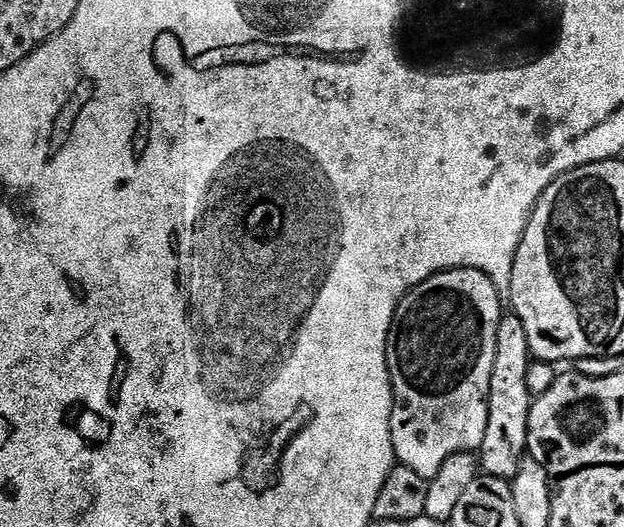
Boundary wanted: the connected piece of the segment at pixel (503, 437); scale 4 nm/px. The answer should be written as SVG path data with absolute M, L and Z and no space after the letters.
M502 315L499 334L495 338L495 366L491 370L489 387L489 413L487 434L479 449L479 468L486 476L512 481L519 466L527 459L529 451L529 411L534 397L527 390L527 370L531 353L527 342L527 330L518 316Z

